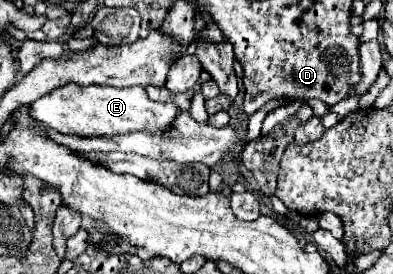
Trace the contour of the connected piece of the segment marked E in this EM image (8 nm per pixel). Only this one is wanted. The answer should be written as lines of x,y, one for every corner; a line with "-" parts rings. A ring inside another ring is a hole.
62,85
52,93
46,93
30,105
30,115
64,133
64,135
100,135
114,137
118,133
168,133
176,115
180,113
176,103
152,101
144,87
110,87
110,85

